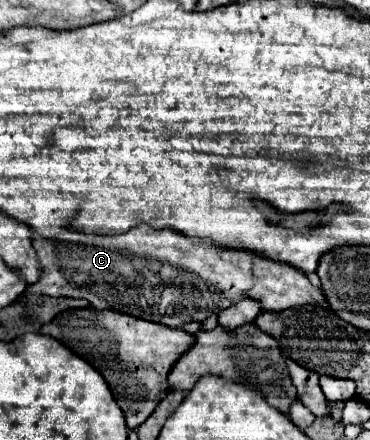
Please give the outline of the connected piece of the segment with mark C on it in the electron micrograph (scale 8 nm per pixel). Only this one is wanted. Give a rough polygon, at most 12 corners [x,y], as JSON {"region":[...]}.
{"region":[[138,224],[32,230],[28,294],[182,328],[324,302],[244,248]]}

